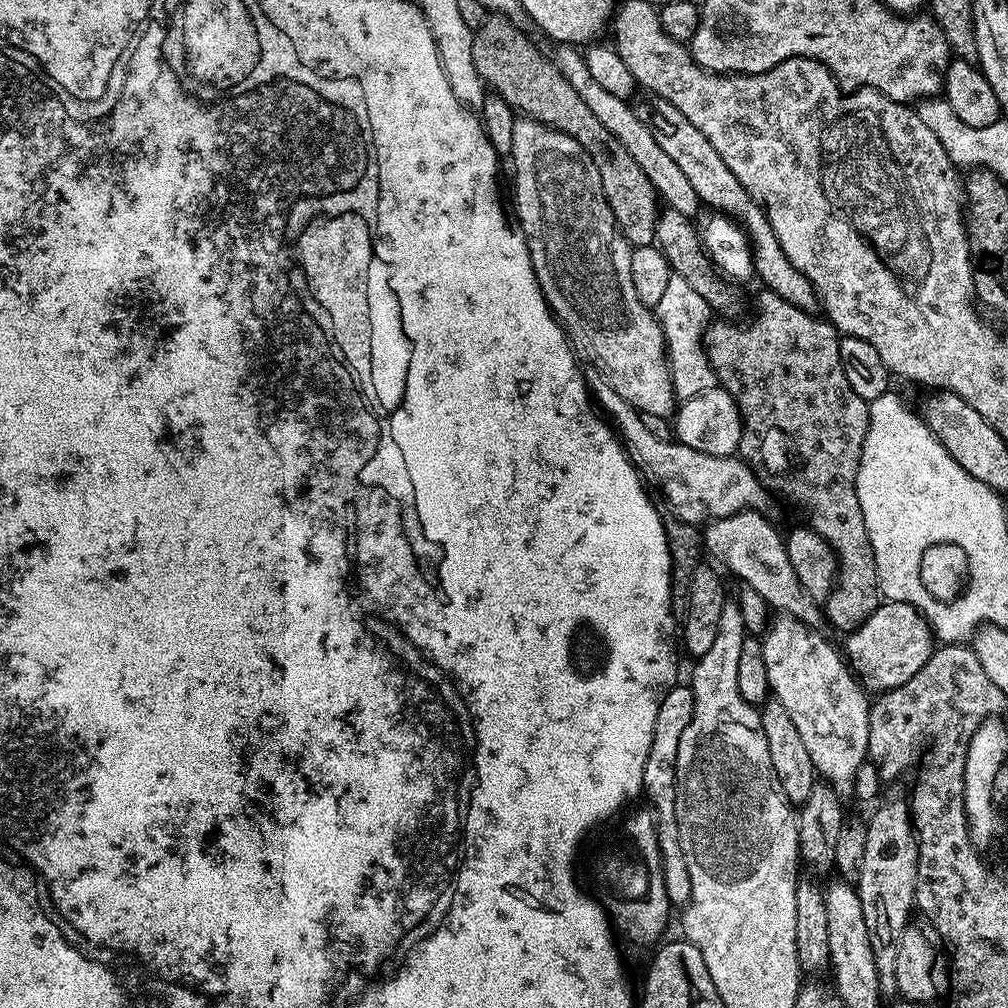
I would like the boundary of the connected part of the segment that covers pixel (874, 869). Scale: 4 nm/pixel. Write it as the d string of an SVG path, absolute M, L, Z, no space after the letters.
M892 804L889 808L880 808L873 814L872 818L867 821L868 829L866 830L866 846L863 851L862 866L860 873L856 876L854 881L856 886L856 893L858 898L862 902L862 915L866 918L866 931L870 933L870 950L874 954L874 966L878 966L878 978L880 979L880 991L881 993L890 994L896 992L896 967L898 966L898 946L900 945L900 939L905 930L910 927L910 921L908 920L914 916L914 909L916 908L916 883L918 882L918 841L916 840L916 829L912 826L912 813L909 805L904 804Z

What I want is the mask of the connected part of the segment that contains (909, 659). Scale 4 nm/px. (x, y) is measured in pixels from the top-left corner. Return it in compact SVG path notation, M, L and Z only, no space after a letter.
M893 600L881 603L870 618L866 618L853 632L847 633L845 640L848 641L844 648L842 644L842 652L851 671L872 694L888 692L891 688L902 686L902 682L910 682L910 678L926 666L934 651L934 633L923 614L914 606Z

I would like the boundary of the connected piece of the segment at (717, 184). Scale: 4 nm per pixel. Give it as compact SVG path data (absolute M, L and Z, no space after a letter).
M652 96L650 102L652 105L639 103L635 105L638 118L643 120L654 134L654 142L658 142L658 146L662 146L662 150L682 169L682 174L690 178L690 186L694 186L697 197L708 204L714 204L718 207L715 209L742 222L752 246L754 272L758 280L760 276L761 282L764 283L763 287L786 297L787 300L792 300L800 308L815 309L818 301L814 286L788 261L770 226L768 213L753 200L750 193L742 186L742 182L738 182L738 178L730 174L730 166L722 162L722 154L718 154L718 150L712 145L712 138L702 134L702 130L695 128L684 117L682 110L670 106L670 102L666 102L661 96Z

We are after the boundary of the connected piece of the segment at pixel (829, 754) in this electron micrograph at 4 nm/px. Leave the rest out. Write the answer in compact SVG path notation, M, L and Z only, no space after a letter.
M773 615L768 631L762 636L766 674L770 678L771 695L789 711L806 750L810 750L817 773L827 783L844 790L853 783L859 767L869 759L870 700L837 645L835 648L820 632L796 617Z

